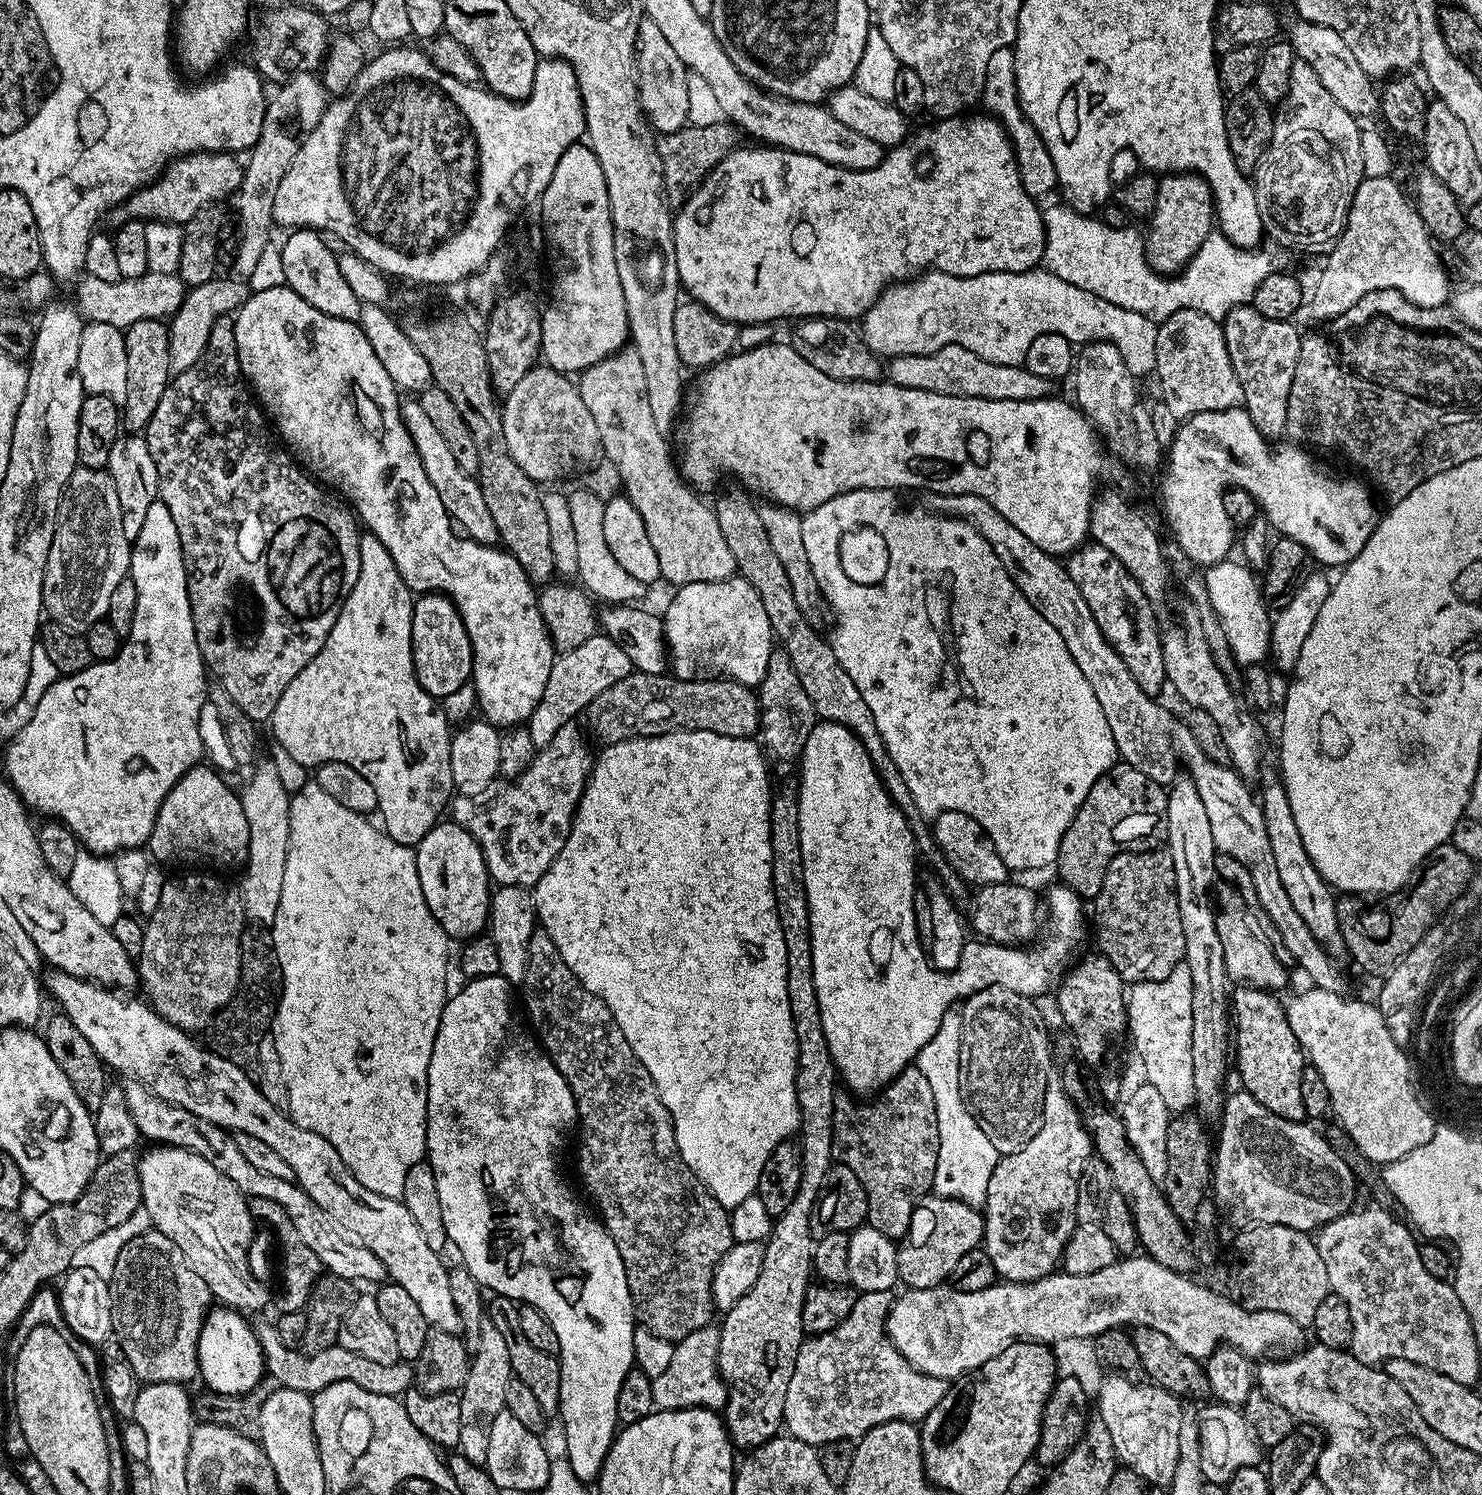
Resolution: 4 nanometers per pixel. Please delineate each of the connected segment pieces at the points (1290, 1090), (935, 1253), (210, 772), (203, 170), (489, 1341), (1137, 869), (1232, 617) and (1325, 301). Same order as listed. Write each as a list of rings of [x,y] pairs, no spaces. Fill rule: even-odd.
[[[1240,986],[1230,996],[1230,1020],[1234,1025],[1234,1068],[1240,1071],[1243,1091],[1249,1092],[1266,1110],[1278,1114],[1287,1120],[1303,1121],[1305,1119],[1302,1106],[1302,1070],[1306,1067],[1306,1053],[1301,1048],[1298,1038],[1294,1038],[1294,1030],[1290,1030],[1290,1022],[1285,1005],[1275,991],[1266,988]]]
[[[928,1193],[916,1204],[908,1232],[897,1245],[899,1283],[910,1290],[941,1287],[960,1259],[979,1247],[983,1238],[984,1218],[979,1209],[958,1199]]]
[[[197,766],[191,768],[186,774],[182,774],[182,778],[178,778],[178,782],[166,794],[166,798],[158,810],[158,818],[154,822],[154,830],[148,839],[146,845],[147,851],[150,853],[153,861],[159,862],[164,866],[167,866],[166,864],[192,864],[188,866],[199,866],[204,870],[220,870],[216,868],[243,869],[244,865],[248,863],[248,847],[250,846],[250,826],[246,822],[246,810],[242,810],[242,802],[240,801],[237,789],[235,787],[232,789],[214,769],[204,767],[205,766]]]
[[[192,152],[188,156],[178,156],[164,169],[162,175],[152,183],[143,185],[126,201],[127,215],[129,217],[151,222],[164,220],[167,224],[179,224],[183,226],[187,220],[194,218],[198,210],[215,205],[216,200],[224,200],[240,191],[240,183],[244,177],[244,164],[235,155],[222,152]]]
[[[487,1318],[481,1324],[481,1342],[476,1353],[470,1356],[466,1382],[459,1390],[462,1402],[462,1431],[458,1442],[459,1455],[465,1456],[470,1462],[483,1466],[486,1454],[490,1451],[490,1426],[494,1426],[494,1418],[506,1409],[506,1386],[513,1378],[510,1366],[510,1353],[502,1334]]]
[[[1167,847],[1150,849],[1129,850],[1116,855],[1107,867],[1102,890],[1092,902],[1096,940],[1099,946],[1097,949],[1128,984],[1163,980],[1174,970],[1174,966],[1183,963],[1185,954],[1182,920],[1178,911],[1174,858]]]
[[[1225,558],[1207,565],[1205,572],[1208,573],[1203,573],[1202,579],[1208,591],[1208,603],[1216,613],[1237,665],[1259,664],[1270,652],[1270,608],[1254,572],[1239,559],[1231,559]]]
[[[1391,175],[1365,176],[1354,194],[1354,202],[1348,211],[1346,226],[1336,243],[1327,253],[1328,261],[1316,280],[1316,289],[1311,289],[1312,316],[1316,320],[1331,322],[1336,317],[1350,310],[1354,302],[1358,302],[1366,294],[1378,290],[1394,290],[1404,295],[1411,304],[1423,308],[1442,308],[1449,303],[1448,276],[1442,256],[1432,249],[1434,237],[1422,222],[1420,213],[1413,201],[1392,181]]]

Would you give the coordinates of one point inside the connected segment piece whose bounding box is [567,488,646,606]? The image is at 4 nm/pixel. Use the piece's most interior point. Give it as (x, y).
(598, 571)

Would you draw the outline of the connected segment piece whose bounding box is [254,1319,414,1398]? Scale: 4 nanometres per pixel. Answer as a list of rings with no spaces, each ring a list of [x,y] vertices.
[[[271,1319],[255,1321],[254,1327],[258,1342],[262,1346],[266,1372],[278,1378],[282,1388],[315,1394],[318,1390],[326,1390],[326,1386],[334,1386],[334,1382],[354,1382],[354,1386],[362,1386],[362,1390],[370,1390],[372,1394],[400,1398],[413,1387],[414,1372],[407,1363],[382,1366],[382,1362],[362,1358],[362,1354],[354,1354],[354,1350],[346,1350],[338,1342],[317,1352],[297,1350],[286,1346],[278,1338],[278,1330]]]

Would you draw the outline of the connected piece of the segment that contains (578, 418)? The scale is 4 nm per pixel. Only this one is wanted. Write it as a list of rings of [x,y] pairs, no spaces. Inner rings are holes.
[[[537,366],[502,400],[502,430],[506,430],[510,458],[540,486],[552,486],[555,480],[588,472],[602,460],[598,426],[582,402],[579,387],[568,380],[565,373]]]

